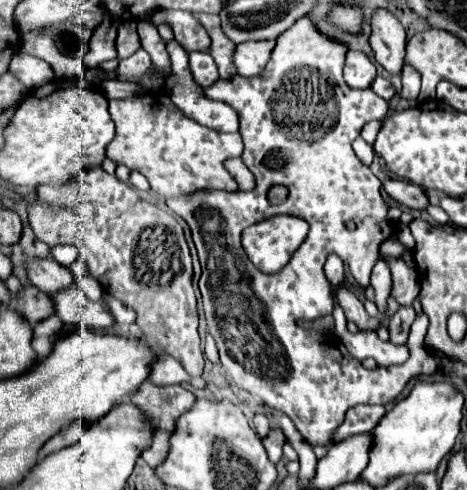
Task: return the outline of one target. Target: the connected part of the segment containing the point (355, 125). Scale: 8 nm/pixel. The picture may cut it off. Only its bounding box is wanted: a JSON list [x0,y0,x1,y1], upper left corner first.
[167,17,437,445]

